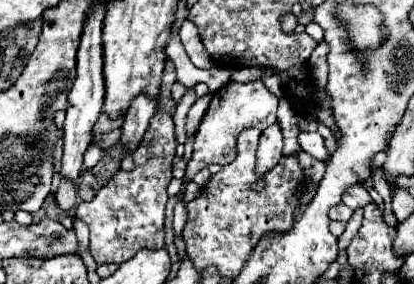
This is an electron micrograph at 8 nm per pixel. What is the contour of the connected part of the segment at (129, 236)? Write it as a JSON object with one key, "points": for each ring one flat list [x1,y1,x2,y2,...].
{"points":[[157,108,155,116,151,118,151,126,147,128,139,148,133,152,133,160,135,160,135,168,133,172,117,172,97,194,93,200,89,202,81,202,77,204,75,218,83,220,89,230,91,230,91,244,89,244,89,252,95,258,97,264,105,264,105,262,115,262,121,264,125,260,129,260,131,256,135,256,135,252,139,248,163,248,163,220,165,220,165,204,167,204,167,184,171,182,171,162,175,156,175,148,177,148,177,140,175,140,175,128,173,128,173,120,169,114,161,112]]}

